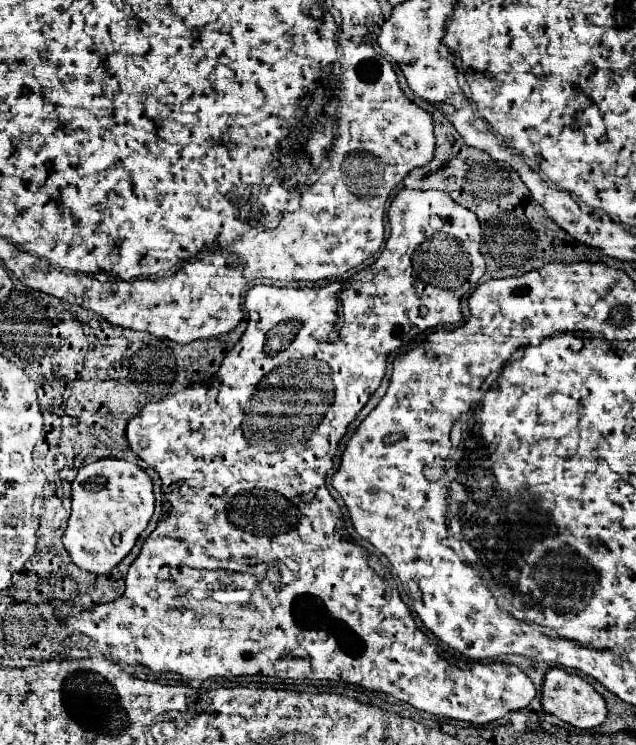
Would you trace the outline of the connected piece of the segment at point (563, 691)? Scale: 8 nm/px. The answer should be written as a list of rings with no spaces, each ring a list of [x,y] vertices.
[[[548,669],[542,685],[542,709],[550,715],[556,715],[558,719],[578,727],[578,729],[590,729],[606,721],[606,703],[604,699],[594,691],[590,683],[586,683],[582,677],[566,673],[564,669]]]

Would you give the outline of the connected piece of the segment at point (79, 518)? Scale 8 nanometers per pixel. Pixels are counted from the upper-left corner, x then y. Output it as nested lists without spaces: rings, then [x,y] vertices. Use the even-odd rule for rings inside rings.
[[[98,459],[84,465],[72,483],[72,515],[64,545],[72,561],[90,573],[108,573],[134,547],[154,513],[152,479],[146,469],[122,459]]]

